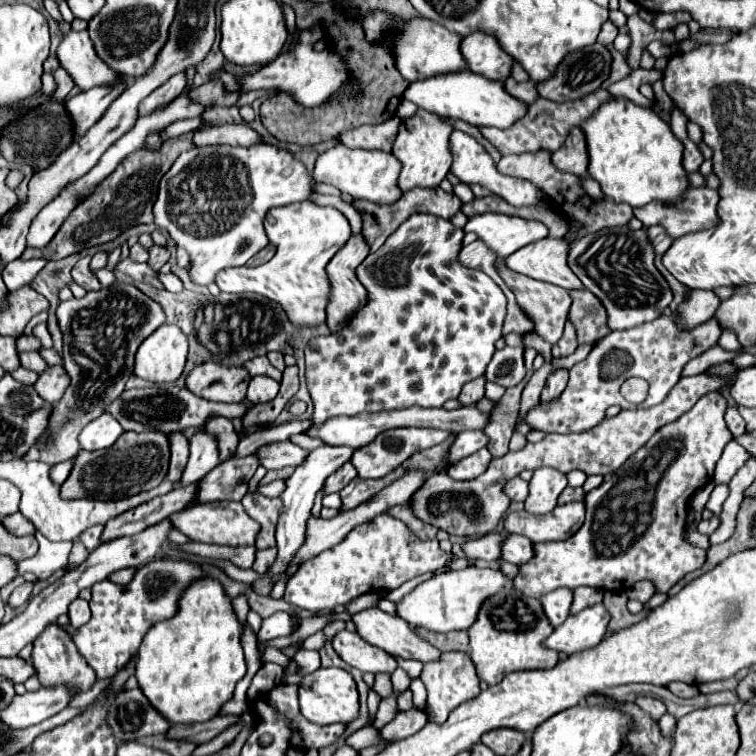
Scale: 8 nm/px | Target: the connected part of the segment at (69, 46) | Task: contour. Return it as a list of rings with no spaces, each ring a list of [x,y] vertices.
[[[71,29],[69,33],[65,33],[57,47],[57,59],[81,91],[105,83],[115,83],[117,79],[117,73],[113,73],[113,69],[105,67],[105,63],[97,59],[87,31]]]

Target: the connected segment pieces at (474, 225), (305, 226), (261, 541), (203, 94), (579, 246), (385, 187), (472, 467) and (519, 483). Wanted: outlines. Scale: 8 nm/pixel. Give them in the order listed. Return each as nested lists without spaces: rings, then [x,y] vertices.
[[[499,213],[473,215],[465,223],[463,231],[477,233],[477,237],[485,241],[499,257],[507,257],[527,243],[547,237],[547,227],[543,223]]]
[[[291,203],[273,207],[265,215],[265,231],[269,243],[277,247],[271,261],[257,267],[231,267],[217,275],[217,285],[227,293],[259,293],[277,301],[289,319],[299,327],[325,323],[325,307],[329,301],[329,281],[325,265],[349,239],[351,227],[347,219],[333,207],[309,203]]]
[[[247,493],[241,501],[241,505],[245,507],[245,511],[249,513],[251,519],[255,519],[261,529],[257,533],[257,541],[255,547],[257,549],[267,549],[267,547],[275,547],[275,525],[279,519],[279,509],[281,509],[281,501],[279,499],[271,499],[265,497],[261,493]]]
[[[213,79],[201,87],[189,89],[189,99],[203,105],[225,105],[231,107],[239,99],[239,95],[227,95],[223,89],[223,83],[219,79]]]
[[[613,227],[613,229],[599,231],[597,235],[585,235],[585,239],[577,239],[577,243],[571,243],[569,249],[569,267],[581,279],[583,287],[589,289],[603,303],[607,311],[607,325],[611,331],[631,329],[647,321],[653,321],[663,313],[665,307],[669,307],[673,293],[667,281],[663,279],[663,275],[653,265],[653,259],[655,259],[655,251],[651,241],[647,239],[647,233],[643,229],[631,231],[629,227]]]
[[[339,143],[317,157],[311,177],[317,183],[329,183],[329,185],[337,187],[341,193],[347,193],[355,199],[367,199],[373,203],[389,205],[401,197],[401,191],[397,191],[399,171],[401,171],[401,163],[397,163],[397,159],[393,159],[391,153],[349,149]]]
[[[479,449],[477,453],[463,457],[463,459],[455,461],[453,465],[449,465],[447,473],[455,481],[467,481],[467,479],[475,479],[477,475],[481,475],[485,471],[485,467],[489,467],[489,463],[491,463],[489,449]]]
[[[513,477],[513,479],[509,479],[509,481],[503,485],[503,493],[505,493],[511,501],[523,501],[525,495],[527,495],[527,489],[529,489],[529,483],[523,481],[521,477]]]

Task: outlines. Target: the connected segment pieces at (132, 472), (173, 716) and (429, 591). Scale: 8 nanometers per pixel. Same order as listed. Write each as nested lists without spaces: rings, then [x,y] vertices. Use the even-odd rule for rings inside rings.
[[[149,431],[141,435],[123,433],[109,451],[79,451],[75,467],[69,479],[61,485],[63,499],[99,499],[113,501],[149,491],[161,485],[169,469],[169,435],[161,431]]]
[[[213,577],[191,585],[181,599],[179,613],[147,631],[135,665],[135,677],[143,695],[171,725],[203,723],[217,717],[219,709],[233,697],[235,685],[243,675],[241,623],[231,607],[231,599]]]
[[[467,567],[461,571],[449,571],[427,579],[425,583],[417,585],[409,595],[405,595],[397,603],[397,617],[407,621],[411,627],[423,627],[437,633],[467,629],[473,625],[473,619],[477,619],[477,611],[481,603],[489,595],[493,595],[493,591],[505,587],[505,583],[507,577],[495,569]]]

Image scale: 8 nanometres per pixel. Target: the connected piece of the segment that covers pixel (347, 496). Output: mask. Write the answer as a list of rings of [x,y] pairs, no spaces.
[[[401,467],[397,471],[393,471],[393,475],[387,475],[385,479],[359,479],[359,477],[355,477],[353,483],[343,487],[343,491],[339,493],[341,495],[341,509],[339,511],[349,511],[349,509],[355,509],[357,505],[365,503],[373,493],[377,493],[381,487],[385,487],[393,479],[397,479],[397,475],[401,475]]]

